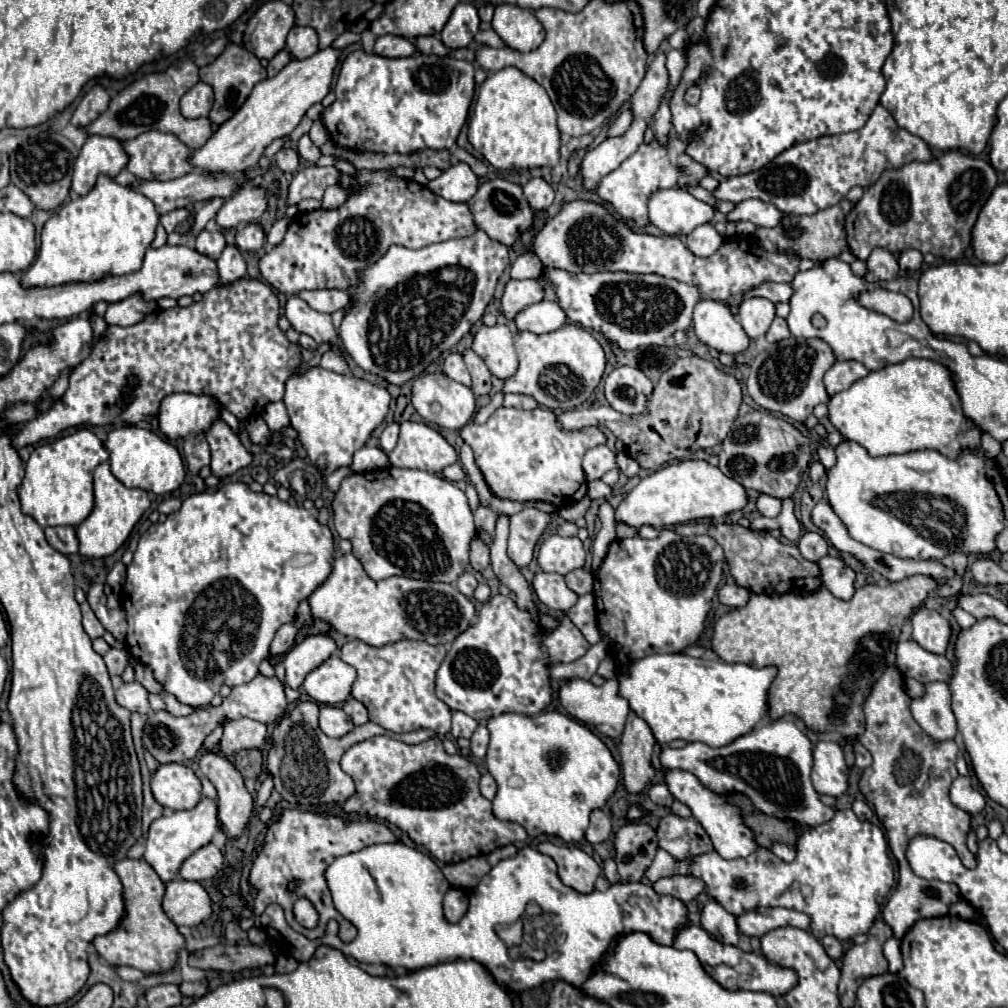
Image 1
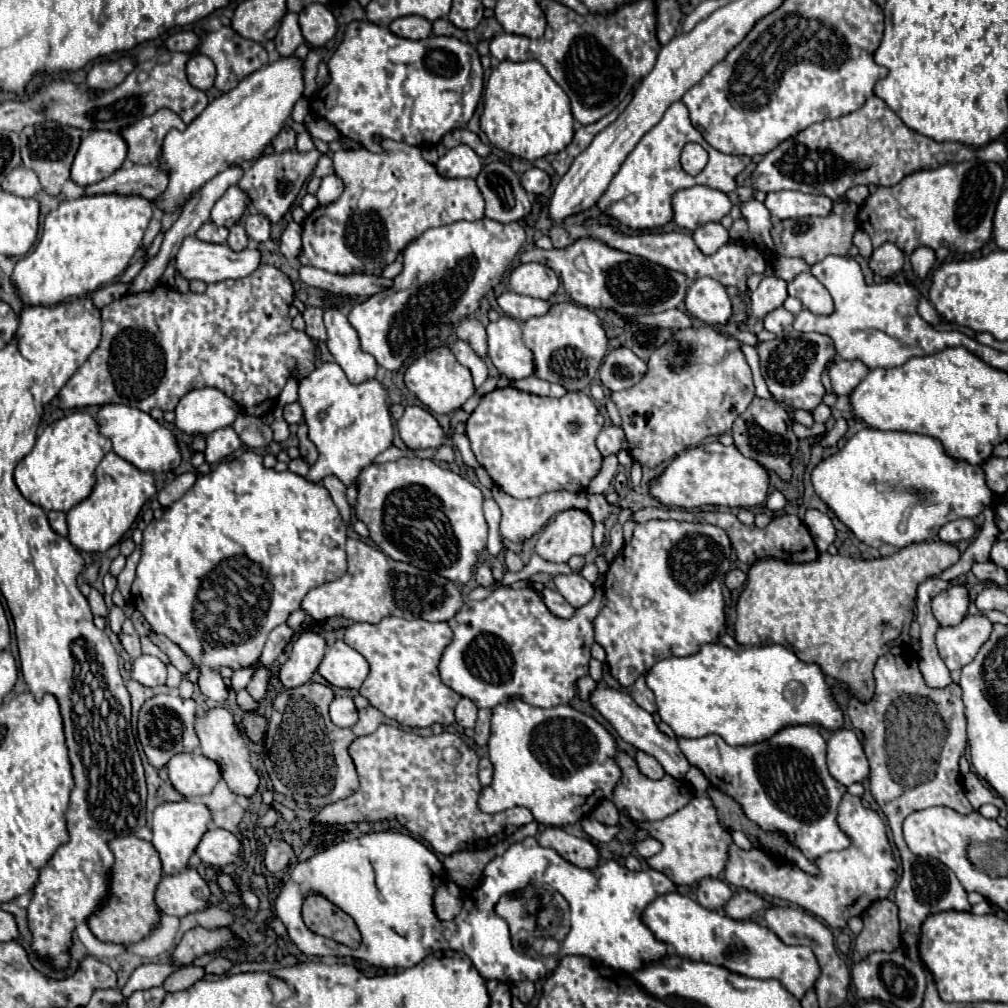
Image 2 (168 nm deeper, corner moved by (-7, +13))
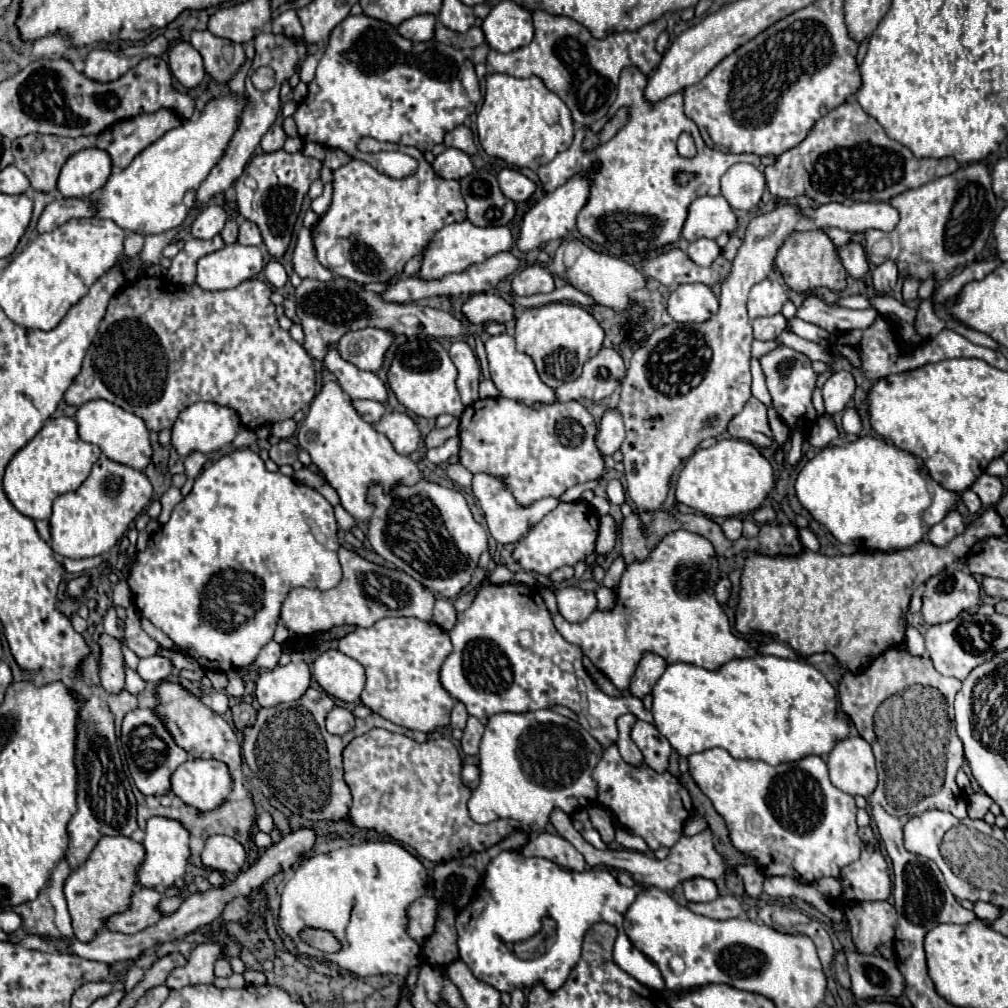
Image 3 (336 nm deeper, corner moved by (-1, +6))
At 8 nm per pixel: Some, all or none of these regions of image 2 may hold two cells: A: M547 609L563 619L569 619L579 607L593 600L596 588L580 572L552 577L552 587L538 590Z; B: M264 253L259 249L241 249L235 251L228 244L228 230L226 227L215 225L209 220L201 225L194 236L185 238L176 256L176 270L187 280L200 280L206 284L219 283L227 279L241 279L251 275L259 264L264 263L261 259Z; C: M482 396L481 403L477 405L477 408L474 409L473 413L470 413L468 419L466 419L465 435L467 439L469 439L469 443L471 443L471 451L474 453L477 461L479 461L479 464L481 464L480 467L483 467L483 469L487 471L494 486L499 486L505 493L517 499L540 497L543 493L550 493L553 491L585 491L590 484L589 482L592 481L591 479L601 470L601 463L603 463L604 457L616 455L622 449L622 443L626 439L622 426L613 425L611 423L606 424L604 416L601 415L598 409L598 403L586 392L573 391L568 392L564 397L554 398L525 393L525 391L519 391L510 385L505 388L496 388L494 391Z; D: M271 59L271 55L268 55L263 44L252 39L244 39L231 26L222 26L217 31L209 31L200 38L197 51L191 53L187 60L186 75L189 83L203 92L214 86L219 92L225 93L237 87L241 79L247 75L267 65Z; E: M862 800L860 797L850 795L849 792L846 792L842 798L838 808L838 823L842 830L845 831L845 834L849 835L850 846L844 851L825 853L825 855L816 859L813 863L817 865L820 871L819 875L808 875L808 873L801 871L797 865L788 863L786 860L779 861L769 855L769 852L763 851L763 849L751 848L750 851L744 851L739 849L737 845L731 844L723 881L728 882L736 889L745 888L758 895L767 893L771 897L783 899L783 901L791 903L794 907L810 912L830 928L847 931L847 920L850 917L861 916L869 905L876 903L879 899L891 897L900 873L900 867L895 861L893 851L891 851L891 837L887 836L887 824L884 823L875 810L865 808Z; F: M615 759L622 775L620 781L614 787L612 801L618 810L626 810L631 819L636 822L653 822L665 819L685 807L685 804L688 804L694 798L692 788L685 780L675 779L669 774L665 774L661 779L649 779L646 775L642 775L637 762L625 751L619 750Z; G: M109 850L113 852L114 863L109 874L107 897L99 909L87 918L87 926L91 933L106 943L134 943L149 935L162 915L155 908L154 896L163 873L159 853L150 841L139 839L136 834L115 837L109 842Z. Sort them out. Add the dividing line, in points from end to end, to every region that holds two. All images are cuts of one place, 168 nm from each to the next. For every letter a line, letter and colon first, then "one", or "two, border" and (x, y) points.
A: two, border (552, 588), (563, 598), (575, 610)
B: two, border (193, 236), (206, 242), (225, 242), (227, 244)
C: two, border (605, 423), (595, 439), (596, 446), (603, 458)
D: two, border (196, 51), (204, 54), (214, 65), (214, 85)
E: one
F: one
G: one

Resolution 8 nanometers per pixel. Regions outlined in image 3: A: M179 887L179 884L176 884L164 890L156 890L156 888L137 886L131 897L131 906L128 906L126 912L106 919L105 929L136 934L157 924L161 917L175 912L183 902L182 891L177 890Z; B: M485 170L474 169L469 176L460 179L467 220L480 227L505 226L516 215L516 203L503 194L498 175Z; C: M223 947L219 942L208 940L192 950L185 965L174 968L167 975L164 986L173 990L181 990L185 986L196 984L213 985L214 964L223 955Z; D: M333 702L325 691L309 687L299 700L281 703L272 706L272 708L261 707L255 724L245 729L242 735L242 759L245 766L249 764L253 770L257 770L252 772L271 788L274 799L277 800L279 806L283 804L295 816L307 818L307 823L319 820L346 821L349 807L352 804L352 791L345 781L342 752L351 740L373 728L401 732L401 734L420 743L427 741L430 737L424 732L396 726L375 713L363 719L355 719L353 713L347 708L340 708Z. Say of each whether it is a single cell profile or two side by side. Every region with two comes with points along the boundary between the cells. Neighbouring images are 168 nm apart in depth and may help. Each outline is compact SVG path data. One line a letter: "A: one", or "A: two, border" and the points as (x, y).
A: two, border (181, 894), (167, 896), (158, 904), (158, 909), (163, 915)
B: one
C: one
D: two, border (334, 705), (325, 716), (325, 728), (329, 732), (341, 734), (349, 731), (356, 719)

